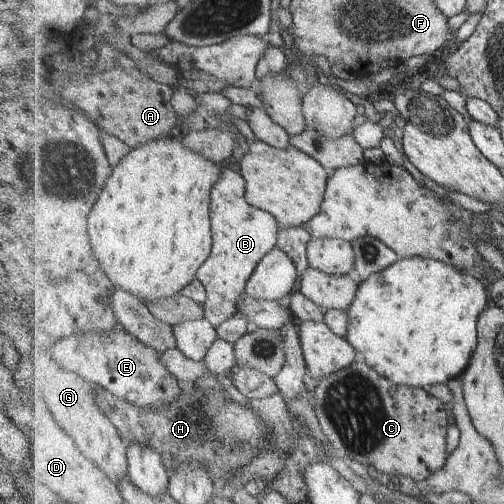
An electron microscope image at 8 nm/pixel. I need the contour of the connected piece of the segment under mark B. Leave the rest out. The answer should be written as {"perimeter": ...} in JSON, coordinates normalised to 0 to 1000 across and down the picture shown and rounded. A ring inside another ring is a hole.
{"perimeter":[[[442,329],[438,357],[419,383],[419,437],[425,482],[411,520],[393,534],[389,552],[407,569],[407,631],[425,647],[472,623],[472,599],[486,587],[488,567],[512,524],[552,484],[558,444],[536,421],[504,411],[488,391],[488,357],[478,341]]]}

